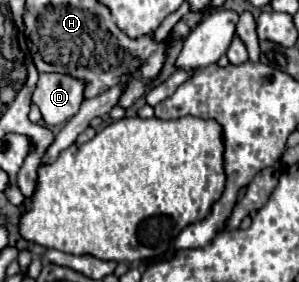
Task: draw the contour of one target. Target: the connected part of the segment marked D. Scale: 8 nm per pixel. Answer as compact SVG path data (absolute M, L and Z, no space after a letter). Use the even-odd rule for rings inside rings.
M40 73L32 103L38 105L46 125L64 125L70 121L82 103L80 81L60 73Z

